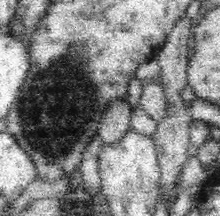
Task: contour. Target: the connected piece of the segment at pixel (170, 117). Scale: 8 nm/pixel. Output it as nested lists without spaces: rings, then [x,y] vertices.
[[[183,18],[181,22],[177,22],[177,26],[172,30],[167,37],[165,44],[154,54],[154,58],[158,60],[161,67],[158,81],[163,91],[163,108],[162,117],[157,121],[157,128],[154,134],[155,143],[158,144],[158,154],[160,171],[162,172],[163,188],[171,188],[175,182],[175,176],[179,174],[181,164],[190,156],[188,149],[190,146],[191,124],[193,124],[193,109],[191,109],[192,101],[187,101],[183,98],[188,88],[187,70],[187,37],[189,32],[194,28],[187,18]]]

